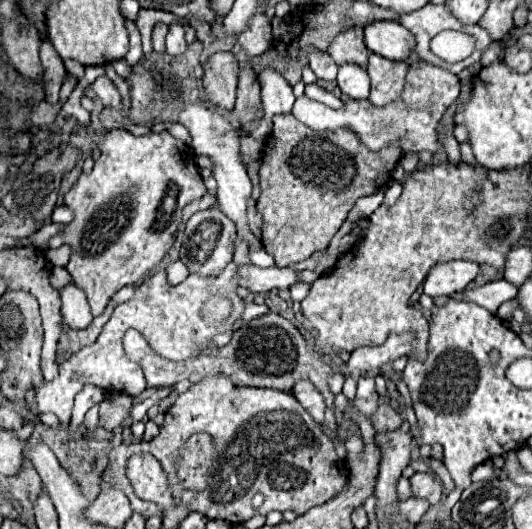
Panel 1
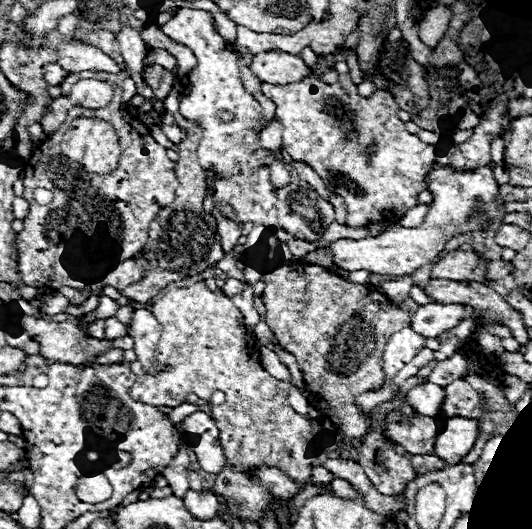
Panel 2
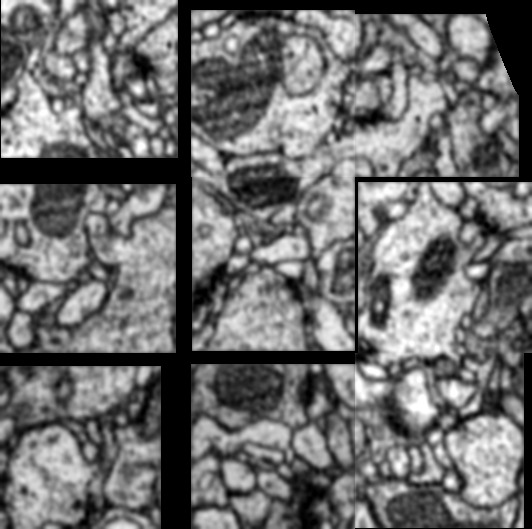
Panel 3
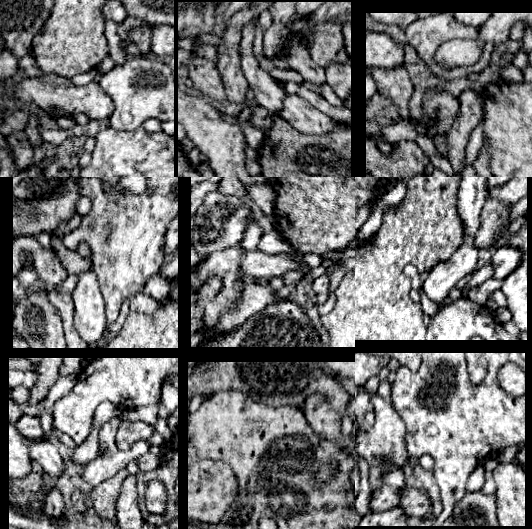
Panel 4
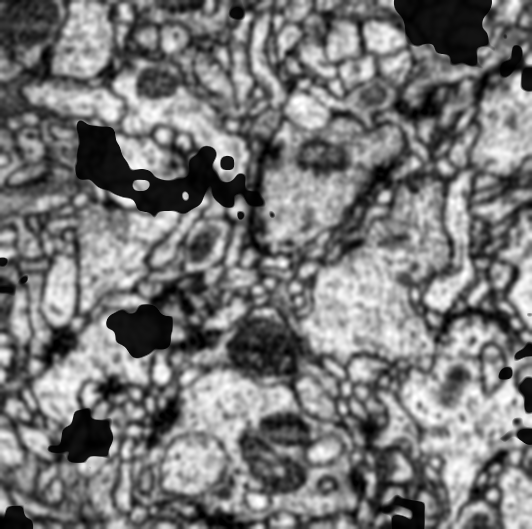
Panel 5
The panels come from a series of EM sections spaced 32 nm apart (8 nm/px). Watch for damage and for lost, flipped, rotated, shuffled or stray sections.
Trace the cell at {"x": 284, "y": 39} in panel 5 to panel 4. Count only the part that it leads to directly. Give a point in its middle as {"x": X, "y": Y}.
{"x": 273, "y": 40}

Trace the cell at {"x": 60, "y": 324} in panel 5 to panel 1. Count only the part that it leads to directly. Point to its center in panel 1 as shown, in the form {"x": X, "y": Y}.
{"x": 75, "y": 309}

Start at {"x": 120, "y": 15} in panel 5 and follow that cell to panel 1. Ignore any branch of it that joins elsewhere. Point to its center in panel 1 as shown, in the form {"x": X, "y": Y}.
{"x": 130, "y": 8}

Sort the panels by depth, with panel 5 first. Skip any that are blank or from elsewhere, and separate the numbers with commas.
5, 4, 2, 3, 1

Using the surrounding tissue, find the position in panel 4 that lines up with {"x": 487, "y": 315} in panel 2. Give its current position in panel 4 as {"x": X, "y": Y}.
{"x": 246, "y": 47}

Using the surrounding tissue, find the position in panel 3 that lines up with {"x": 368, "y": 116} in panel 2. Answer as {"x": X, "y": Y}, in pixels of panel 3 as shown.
{"x": 448, "y": 288}

